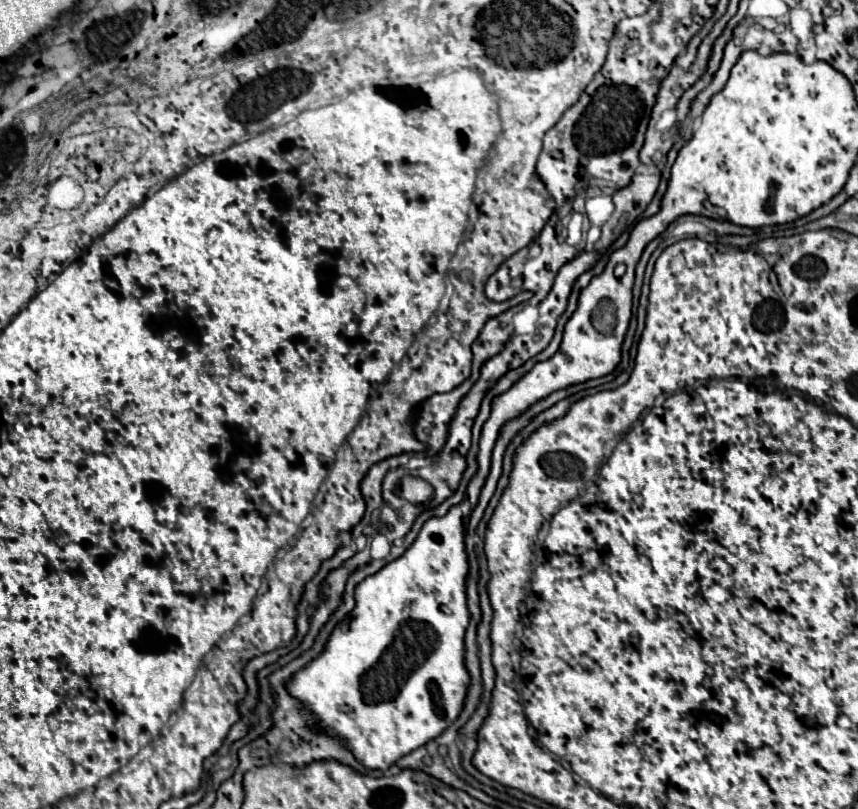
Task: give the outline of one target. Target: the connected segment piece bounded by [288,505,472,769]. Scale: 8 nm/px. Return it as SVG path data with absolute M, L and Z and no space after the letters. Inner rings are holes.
M460 505L444 517L428 519L406 553L356 587L354 611L334 629L326 649L298 671L288 691L320 719L320 729L344 741L368 769L388 769L400 757L436 739L464 709L470 687L464 633L470 623L466 605L468 553L464 545L464 517Z

